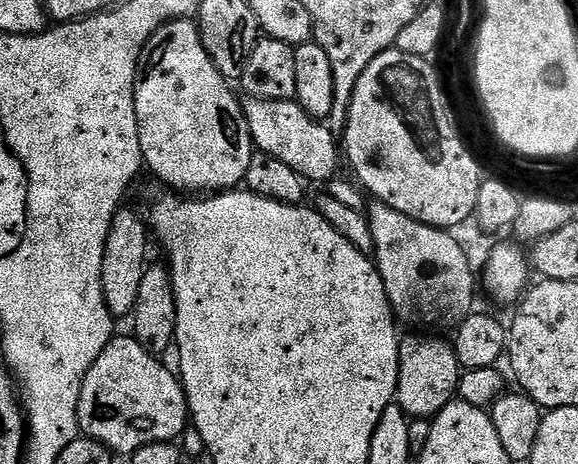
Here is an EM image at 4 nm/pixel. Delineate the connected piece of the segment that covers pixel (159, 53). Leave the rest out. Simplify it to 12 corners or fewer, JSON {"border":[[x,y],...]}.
{"border":[[177,16],[137,62],[141,157],[170,191],[240,187],[242,99]]}

